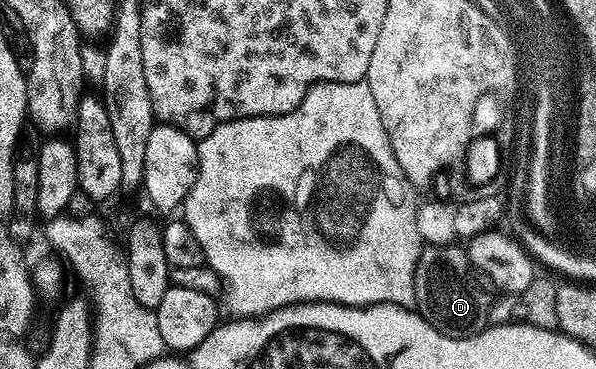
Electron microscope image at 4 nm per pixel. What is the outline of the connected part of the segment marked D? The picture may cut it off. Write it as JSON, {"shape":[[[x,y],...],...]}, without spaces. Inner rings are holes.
{"shape":[[[427,245],[423,249],[414,273],[414,306],[436,332],[449,338],[476,337],[491,325],[490,306],[494,300],[489,280],[471,264],[463,247]]]}

